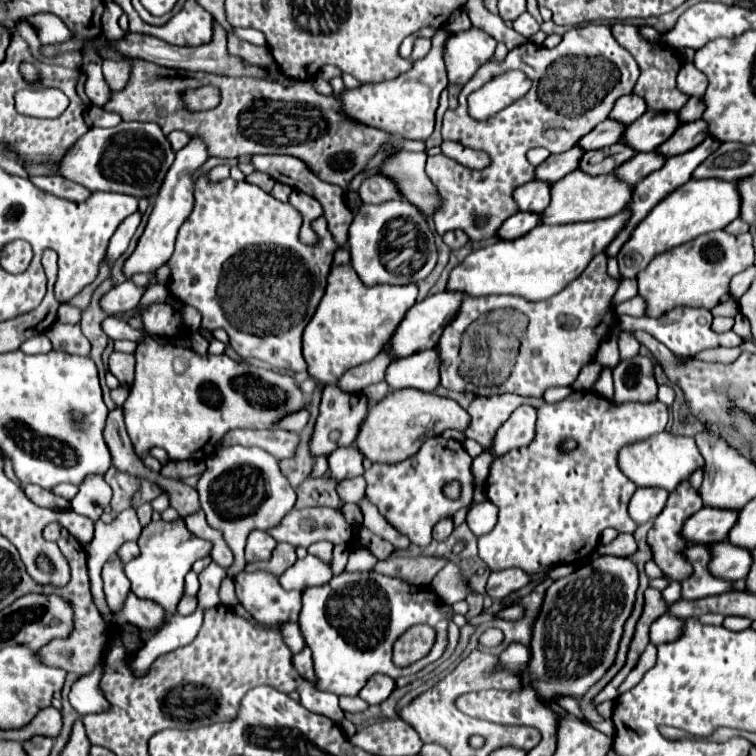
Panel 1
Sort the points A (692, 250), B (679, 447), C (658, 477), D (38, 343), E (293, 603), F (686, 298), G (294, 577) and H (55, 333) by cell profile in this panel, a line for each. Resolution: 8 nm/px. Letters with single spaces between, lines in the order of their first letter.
A F
B C
D
E
G
H

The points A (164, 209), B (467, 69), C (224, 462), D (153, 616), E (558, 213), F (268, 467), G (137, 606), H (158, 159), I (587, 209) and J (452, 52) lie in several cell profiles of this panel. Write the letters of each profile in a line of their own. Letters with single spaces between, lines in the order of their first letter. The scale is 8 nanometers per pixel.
A
B J
C F
D G
E I
H

